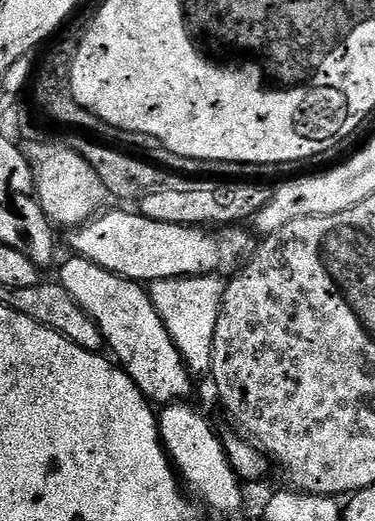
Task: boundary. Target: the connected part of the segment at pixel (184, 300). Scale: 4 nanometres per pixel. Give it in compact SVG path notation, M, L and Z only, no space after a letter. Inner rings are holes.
M218 276L170 277L165 278L162 282L153 283L149 287L148 293L154 301L156 312L160 312L160 320L164 320L164 328L168 328L176 348L182 354L186 369L191 375L211 373L216 320L222 311L224 290L223 279L218 279Z

